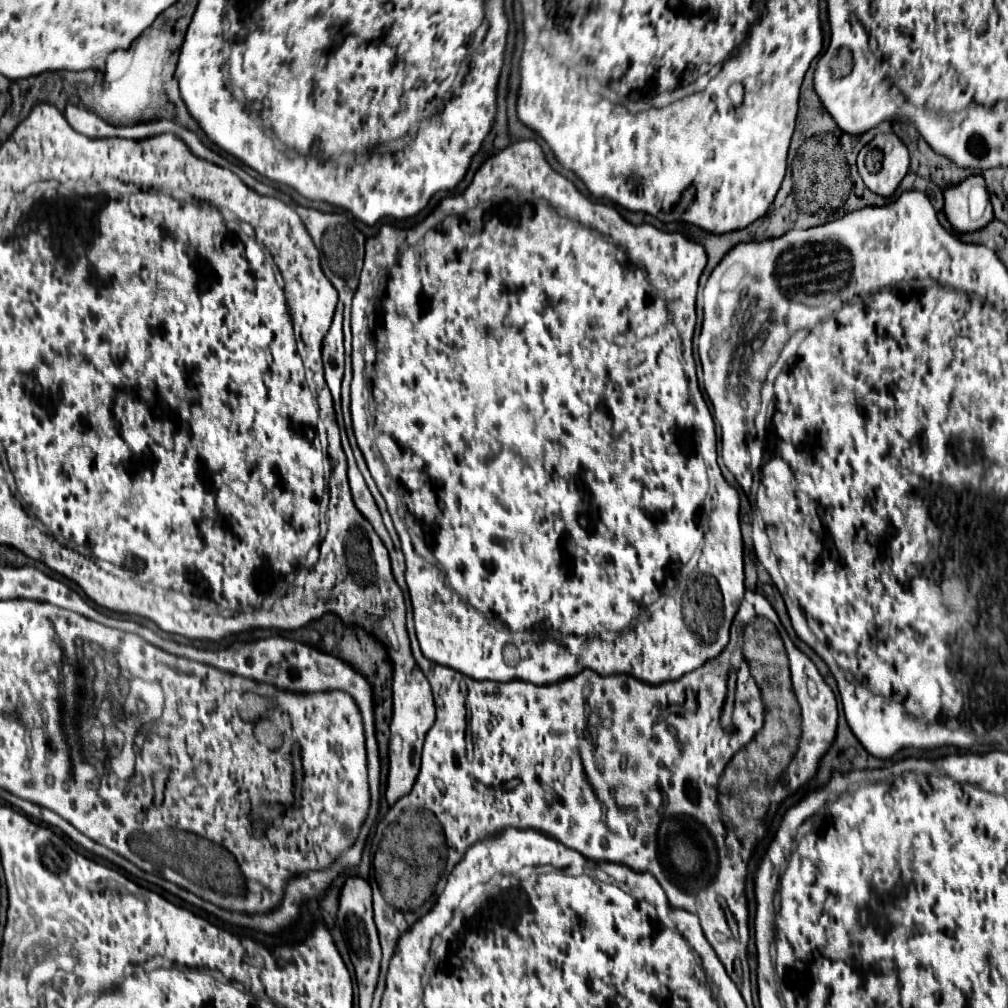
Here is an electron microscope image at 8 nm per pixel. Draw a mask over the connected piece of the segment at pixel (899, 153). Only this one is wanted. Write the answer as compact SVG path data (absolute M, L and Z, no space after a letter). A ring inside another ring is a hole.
M887 134L863 146L857 168L871 192L891 196L909 170L909 152L895 134Z

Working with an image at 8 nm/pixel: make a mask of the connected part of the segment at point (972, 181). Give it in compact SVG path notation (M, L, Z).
M981 174L969 176L959 186L953 186L953 188L945 190L945 214L947 214L947 220L951 222L951 226L957 228L959 232L981 230L989 224L989 220L993 220L993 208L991 206L987 206L985 214L979 220L971 220L967 194L969 194L971 186L975 186L975 184L985 184Z

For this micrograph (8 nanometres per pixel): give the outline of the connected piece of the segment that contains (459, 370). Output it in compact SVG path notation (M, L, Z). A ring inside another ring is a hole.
M517 140L517 142L509 144L505 150L493 154L493 156L477 170L473 182L469 184L469 188L467 188L461 196L447 200L447 204L439 206L429 218L425 218L423 222L419 222L413 230L395 230L395 228L391 228L391 226L383 226L383 228L379 230L377 236L373 236L373 238L366 240L363 269L360 274L357 294L355 294L355 298L353 298L353 310L351 310L351 328L353 328L353 346L355 346L353 352L355 352L357 356L359 356L359 352L361 352L361 358L363 358L364 345L364 371L355 368L355 372L353 372L351 400L355 400L355 404L359 404L359 400L363 400L363 392L365 392L368 382L370 393L366 395L366 409L367 405L369 407L371 405L372 392L373 398L375 398L375 404L371 406L370 418L368 416L369 424L367 424L365 414L353 414L353 430L355 430L355 436L357 436L357 444L359 444L363 456L365 456L365 462L367 462L367 466L369 466L369 472L371 472L373 480L377 482L379 492L383 494L383 498L385 498L385 502L387 502L387 508L389 508L389 514L391 514L391 518L393 518L395 530L397 530L397 534L399 534L399 538L401 538L401 544L403 544L403 554L405 554L405 560L407 560L407 574L405 574L405 578L407 578L407 586L409 586L409 592L411 592L413 610L417 612L417 614L415 614L417 638L419 638L419 644L421 644L423 654L425 654L429 660L435 660L437 664L443 664L443 666L449 666L449 668L455 668L455 670L459 670L459 672L463 672L463 674L467 674L467 676L473 676L475 680L497 680L497 682L507 682L507 680L519 678L519 680L529 680L529 682L533 682L533 684L551 684L551 682L557 682L557 680L561 680L561 678L565 678L565 676L573 676L573 674L577 674L577 672L583 670L583 668L593 668L595 672L599 672L599 674L603 674L603 676L605 676L605 674L613 674L613 672L627 672L629 676L635 676L637 680L643 680L643 682L649 682L649 684L661 684L661 682L665 682L665 680L677 680L677 678L681 678L683 674L687 674L687 672L699 668L705 660L715 658L715 656L725 648L725 644L729 642L729 626L731 626L731 622L733 622L733 616L735 616L735 612L737 612L737 608L739 608L739 602L741 602L741 598L743 598L743 592L745 592L745 586L743 586L743 542L741 542L741 532L739 532L739 494L737 494L737 490L735 490L733 486L729 486L729 484L725 482L725 478L721 476L721 470L719 470L719 466L717 466L717 458L715 458L715 456L717 456L717 454L715 454L715 426L713 426L713 418L711 418L711 412L709 408L707 408L707 402L703 400L703 394L701 394L701 390L699 390L696 363L693 355L692 339L697 319L697 286L699 286L699 276L701 276L705 264L707 264L707 254L705 254L705 248L703 248L699 242L693 242L693 240L685 238L685 236L679 234L679 232L673 232L673 234L661 232L661 230L657 230L657 228L651 226L651 224L639 224L639 226L635 226L635 224L627 222L627 220L617 212L614 206L594 199L591 200L591 198L585 196L585 194L581 194L569 178L557 174L557 172L549 166L543 148L541 148L535 140ZM371 314L375 314L375 320L381 320L381 322L373 322L373 328L371 328L371 334L369 334L369 340L367 340L368 335L363 334L363 326L367 325L368 318ZM379 452L381 452L385 464L383 464ZM403 486L405 486L405 490L411 494L411 498L413 498L413 502L415 502L415 516L417 516L417 519L408 512L403 498L405 492ZM703 516L709 516L709 526L707 526L705 522L701 524L701 518L703 518ZM414 535L422 535L424 541L433 548L433 554L435 554L435 558L437 558L437 563L436 560L435 563L429 563L417 554L414 547L411 546L412 537ZM699 546L701 546L699 560L697 560L695 568L689 572L689 570L687 570L687 564L689 564L689 560L695 556L695 552L699 550ZM437 566L447 574L449 584L447 584L447 580L445 580L445 574L443 574ZM449 586L455 586L453 590L467 602L467 606L475 608L477 612L475 612L475 610L467 610L467 606L461 602L461 598L459 598ZM663 594L669 594L669 596L667 596L667 602L663 604L663 608L659 608L659 610L655 610L655 612L647 612L647 606L651 606L653 602L657 602L657 598L661 598ZM601 632L619 632L619 634L615 634L615 638L613 638L611 642L607 642L607 640L601 638ZM507 642L511 642L511 644L515 644L515 646L519 648L521 662L519 662L517 666L509 666L509 664L505 662L505 658L503 658L503 646L505 646Z

